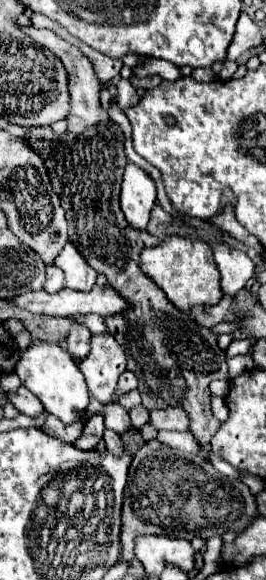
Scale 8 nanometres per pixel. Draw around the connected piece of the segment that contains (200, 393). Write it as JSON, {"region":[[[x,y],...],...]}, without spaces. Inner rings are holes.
{"region":[[[104,121],[80,135],[68,131],[58,135],[52,127],[26,127],[26,131],[26,143],[44,159],[52,187],[60,195],[70,227],[70,241],[86,263],[98,273],[104,273],[108,285],[130,305],[128,311],[110,315],[104,323],[110,335],[124,347],[128,369],[140,379],[138,391],[142,405],[148,411],[182,407],[190,421],[188,431],[194,435],[204,459],[208,459],[210,439],[220,427],[210,413],[208,383],[226,377],[226,353],[218,347],[216,335],[210,329],[200,327],[188,313],[178,311],[138,267],[140,251],[160,241],[146,231],[132,229],[120,211],[120,183],[128,163],[124,157],[122,129],[112,121]]]}

